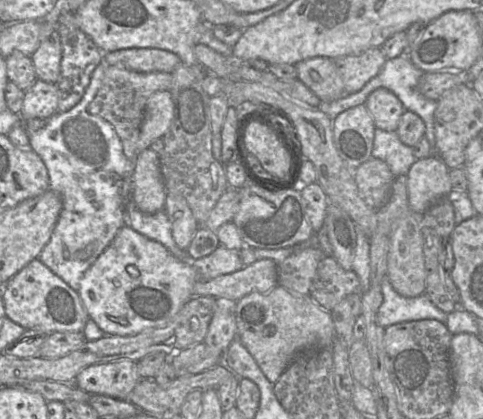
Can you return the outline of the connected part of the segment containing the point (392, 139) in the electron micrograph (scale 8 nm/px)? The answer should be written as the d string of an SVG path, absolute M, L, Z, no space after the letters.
M375 129L372 156L387 163L394 177L407 175L416 161L412 147L405 145L396 131Z

